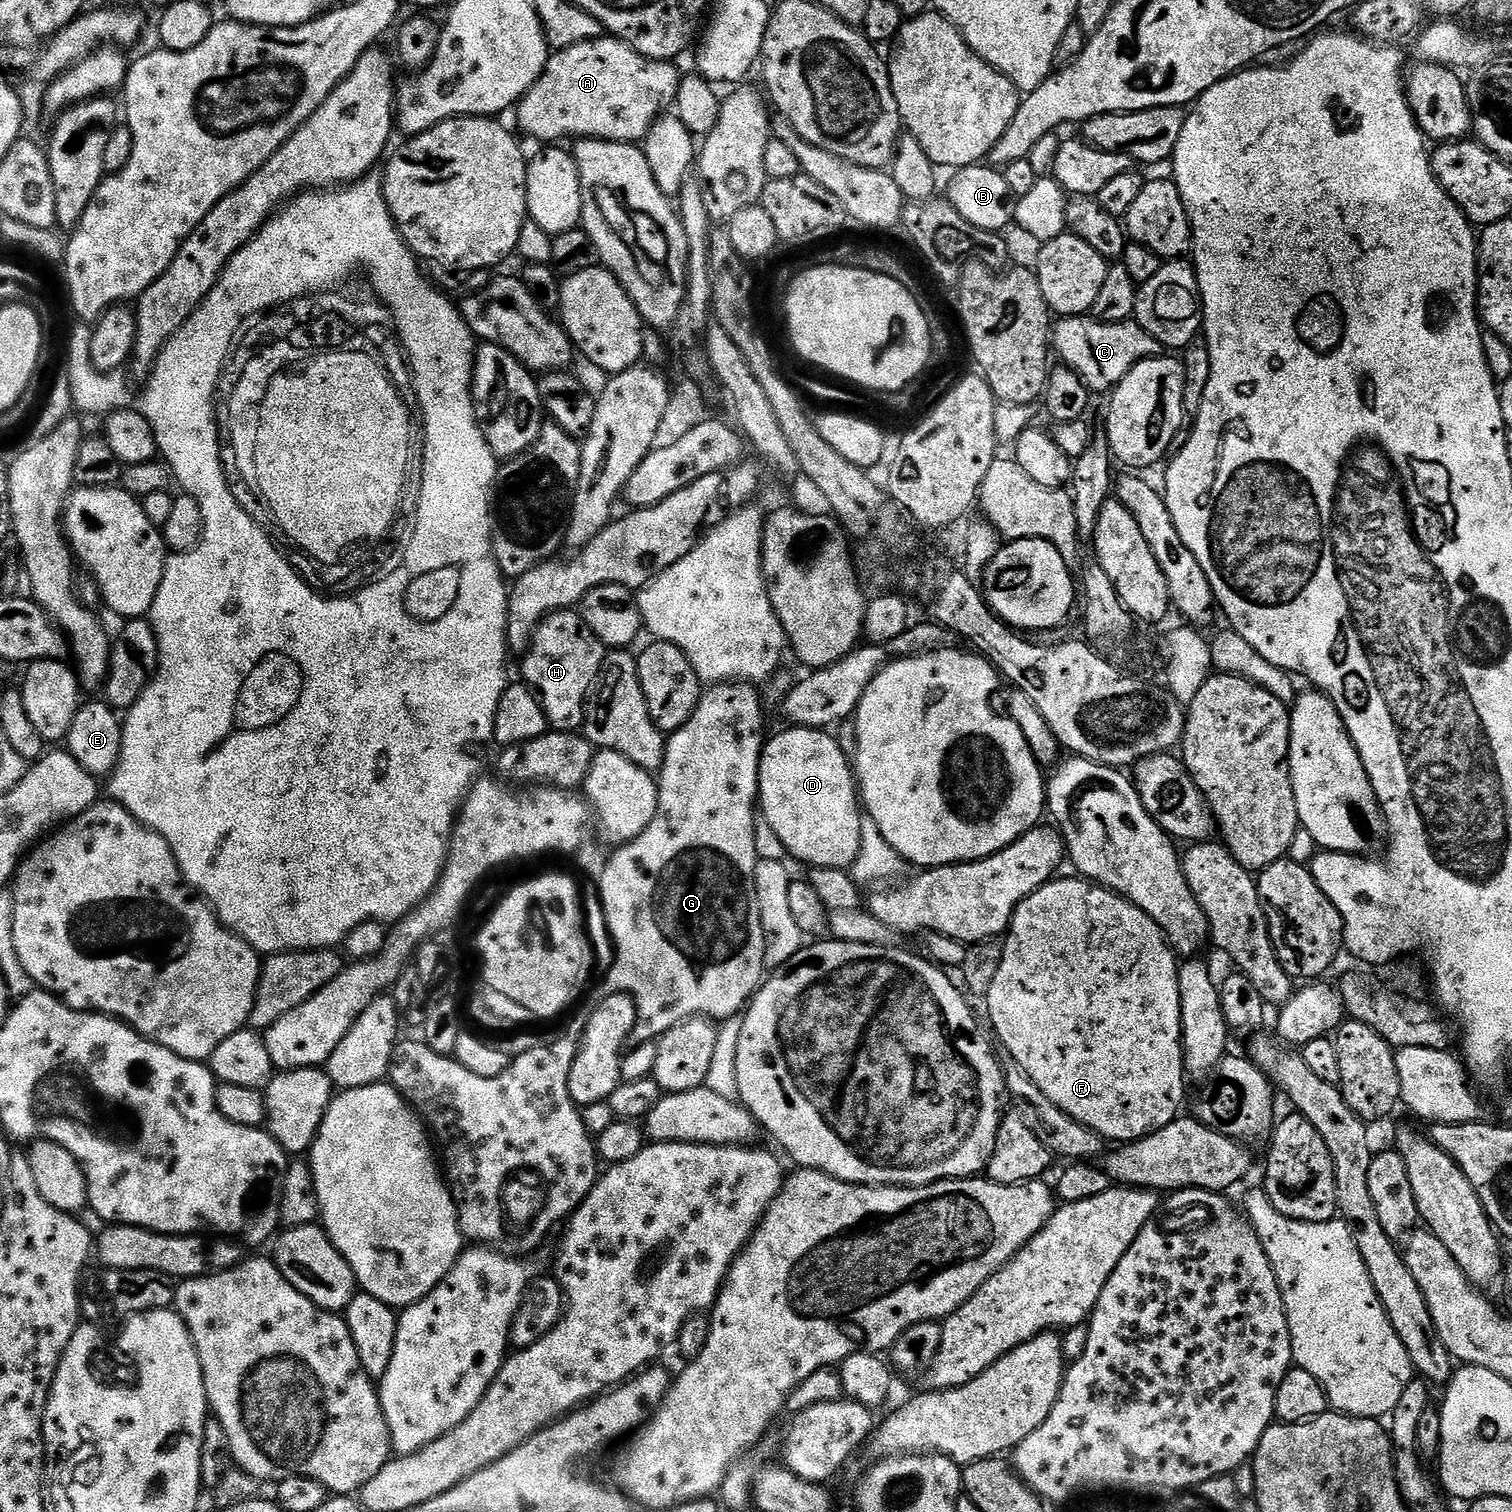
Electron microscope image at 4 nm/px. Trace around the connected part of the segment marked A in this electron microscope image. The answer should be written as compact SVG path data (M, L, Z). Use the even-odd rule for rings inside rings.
M601 38L582 42L578 46L561 48L549 55L544 73L520 99L514 115L526 135L533 136L536 140L548 140L544 142L587 138L612 140L615 144L636 144L643 141L652 124L675 105L682 79L682 72L679 72L676 66L666 60L647 60L629 44L615 38Z

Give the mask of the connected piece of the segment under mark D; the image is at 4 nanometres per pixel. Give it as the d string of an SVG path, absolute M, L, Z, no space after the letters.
M788 726L785 732L769 739L760 756L760 795L758 808L762 820L772 827L780 844L796 860L812 868L851 869L859 856L862 830L862 804L858 799L858 781L854 768L839 749L835 735L818 728L797 728Z

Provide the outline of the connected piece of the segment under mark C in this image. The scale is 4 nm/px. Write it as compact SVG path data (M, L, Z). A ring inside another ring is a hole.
M1070 316L1061 319L1054 328L1054 352L1061 356L1061 360L1065 367L1074 370L1086 387L1089 393L1104 392L1111 393L1113 387L1122 382L1122 378L1126 374L1130 374L1130 370L1138 362L1148 360L1152 356L1159 356L1162 352L1162 345L1149 334L1141 324L1132 320L1123 320L1117 324L1107 324L1101 320L1093 320L1084 316Z

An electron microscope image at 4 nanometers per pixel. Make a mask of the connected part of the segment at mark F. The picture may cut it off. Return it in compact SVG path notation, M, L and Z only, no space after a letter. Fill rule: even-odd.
M1083 878L1060 879L1049 880L1016 907L1012 923L1008 925L1002 940L1002 966L998 966L998 974L994 974L994 983L990 985L986 997L988 1016L992 1019L990 1028L995 1039L1004 1043L1007 1055L1014 1062L1018 1062L1022 1070L1026 1070L1030 1082L1034 1082L1034 1086L1038 1086L1038 1090L1042 1090L1042 1094L1046 1094L1046 1098L1050 1098L1050 1102L1058 1106L1058 1110L1062 1110L1072 1120L1082 1122L1082 1126L1094 1130L1106 1142L1140 1140L1151 1132L1162 1130L1171 1120L1177 1119L1182 1112L1180 1107L1184 1104L1186 1075L1183 1060L1182 1001L1178 992L1178 957L1168 945L1168 939L1158 922L1154 922L1150 914L1138 910L1138 906L1134 906L1134 902L1130 902L1126 896L1120 896L1108 888L1103 888L1101 884L1094 884Z

